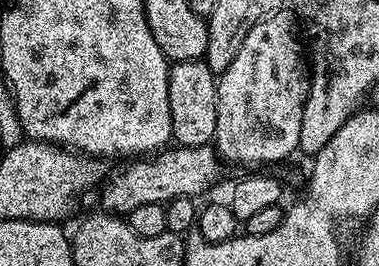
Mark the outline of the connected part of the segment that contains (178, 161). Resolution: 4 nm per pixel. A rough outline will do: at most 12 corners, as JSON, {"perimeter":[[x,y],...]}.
{"perimeter":[[209,143],[174,145],[113,172],[103,212],[199,197],[221,177]]}

